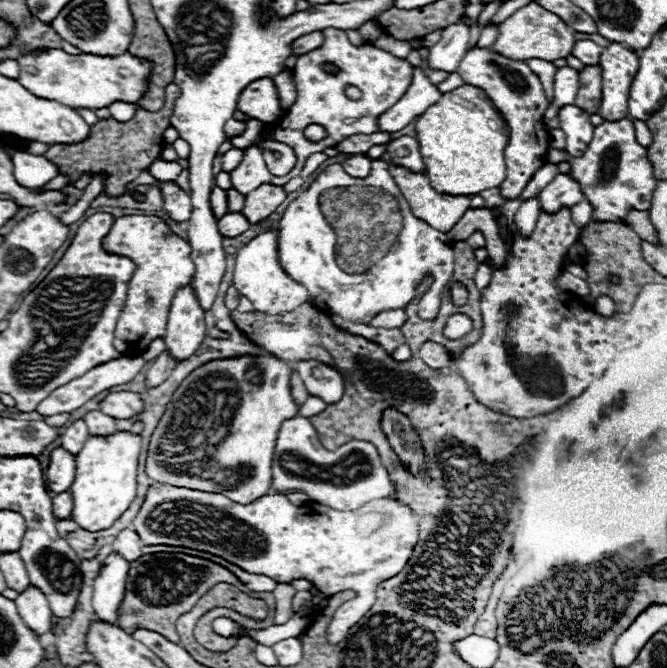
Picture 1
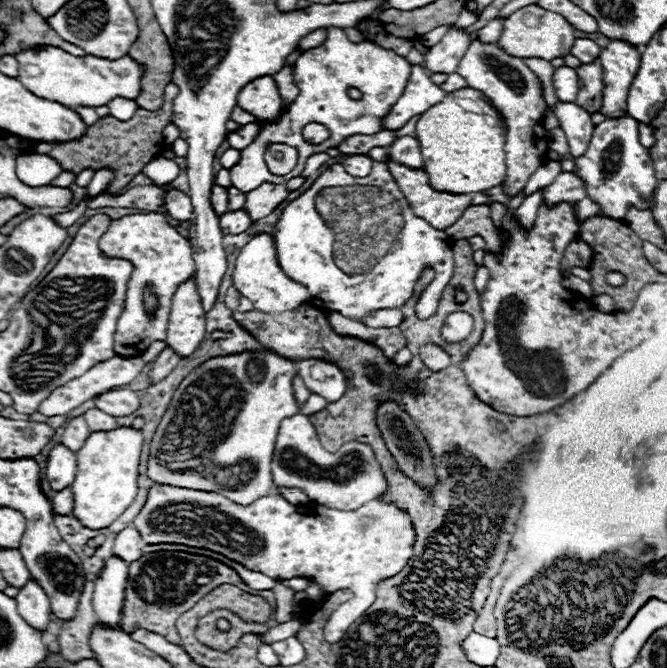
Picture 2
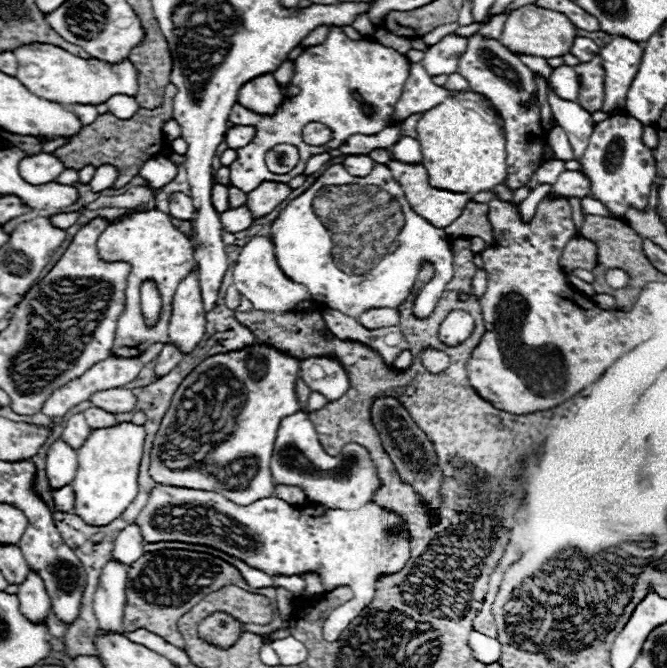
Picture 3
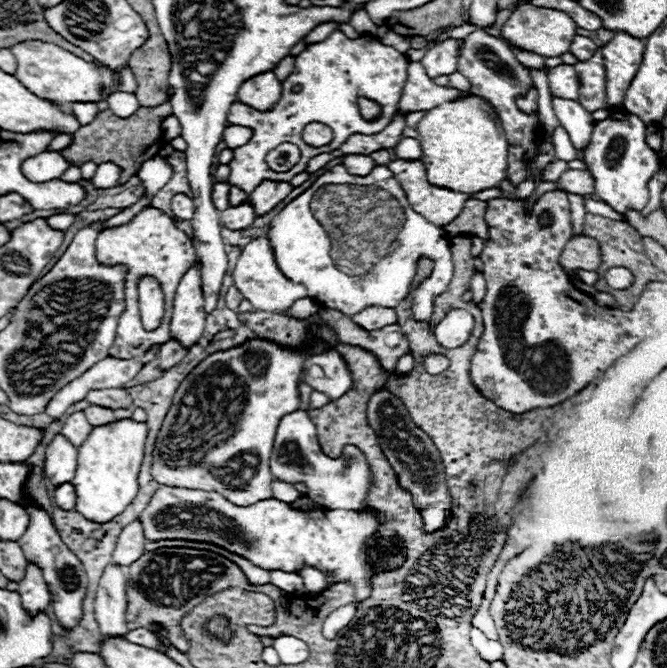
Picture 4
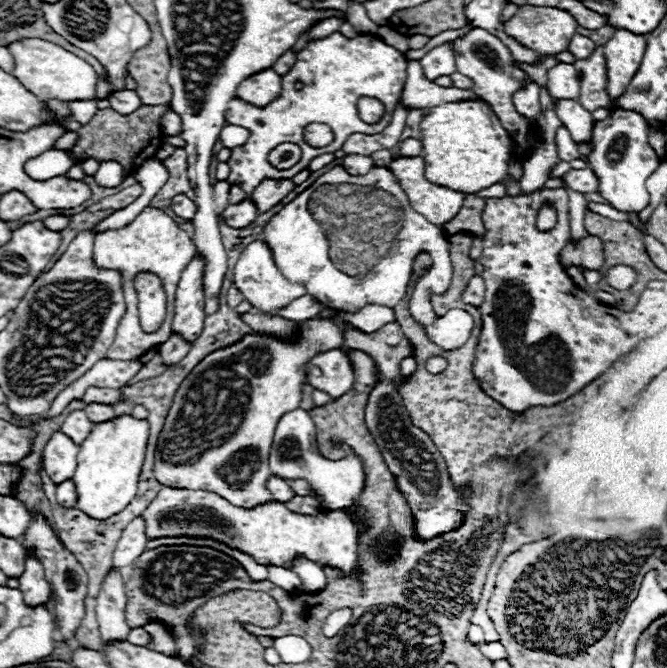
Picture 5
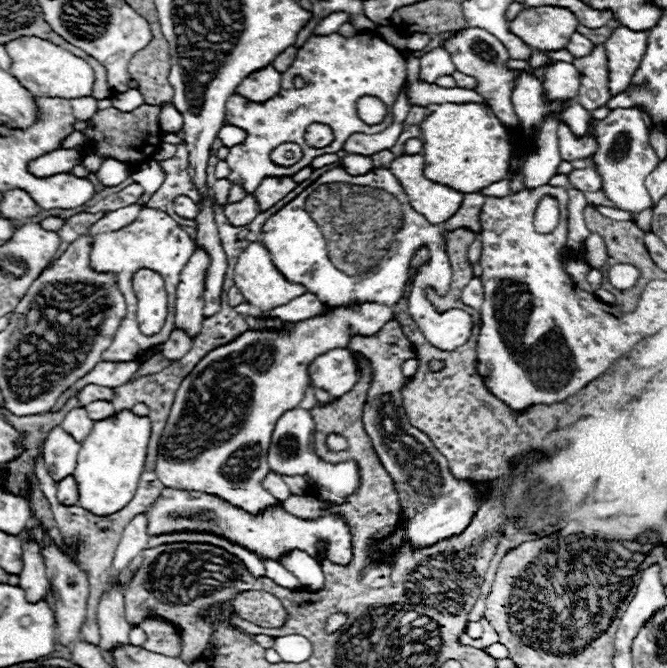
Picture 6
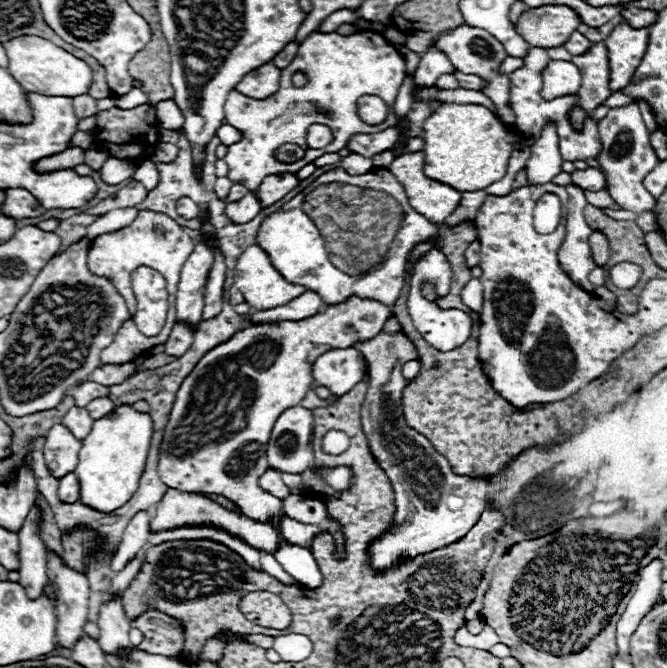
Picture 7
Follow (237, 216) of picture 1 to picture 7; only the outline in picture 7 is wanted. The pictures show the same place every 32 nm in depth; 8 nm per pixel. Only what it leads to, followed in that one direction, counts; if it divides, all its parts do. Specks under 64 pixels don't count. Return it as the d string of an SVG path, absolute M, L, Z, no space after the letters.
M248 192L242 200L228 204L228 218L236 220L236 224L244 224L252 220L260 212L260 200L254 192Z

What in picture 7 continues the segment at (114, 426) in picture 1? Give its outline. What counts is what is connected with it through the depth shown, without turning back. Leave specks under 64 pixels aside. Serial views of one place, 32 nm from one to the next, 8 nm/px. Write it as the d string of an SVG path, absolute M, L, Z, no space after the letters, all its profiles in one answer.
M104 396L104 398L94 398L86 408L88 408L90 416L92 416L94 420L98 420L100 416L108 414L108 412L112 410L112 406L114 406L114 402L112 402L108 396Z

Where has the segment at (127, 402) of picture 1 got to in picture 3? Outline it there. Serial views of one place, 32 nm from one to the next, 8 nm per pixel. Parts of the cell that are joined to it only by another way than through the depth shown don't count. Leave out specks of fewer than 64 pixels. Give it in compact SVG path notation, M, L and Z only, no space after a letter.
M110 388L110 390L102 390L102 392L94 392L90 396L90 402L108 412L128 412L134 408L136 398L126 388Z

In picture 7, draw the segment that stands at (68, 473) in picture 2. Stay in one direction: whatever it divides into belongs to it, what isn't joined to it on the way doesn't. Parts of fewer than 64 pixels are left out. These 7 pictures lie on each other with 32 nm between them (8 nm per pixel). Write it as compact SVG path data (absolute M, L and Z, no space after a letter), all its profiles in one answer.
M54 424L48 430L44 444L44 458L50 474L60 478L72 472L78 464L78 450L80 450L80 440L76 440L66 426Z

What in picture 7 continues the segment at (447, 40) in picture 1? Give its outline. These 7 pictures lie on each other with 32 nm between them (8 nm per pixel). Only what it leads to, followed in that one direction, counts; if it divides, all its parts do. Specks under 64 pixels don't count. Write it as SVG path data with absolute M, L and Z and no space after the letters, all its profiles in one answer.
M432 48L420 58L418 68L414 72L414 82L418 88L432 88L436 80L448 72L454 72L452 62L444 54L440 54L440 50Z

